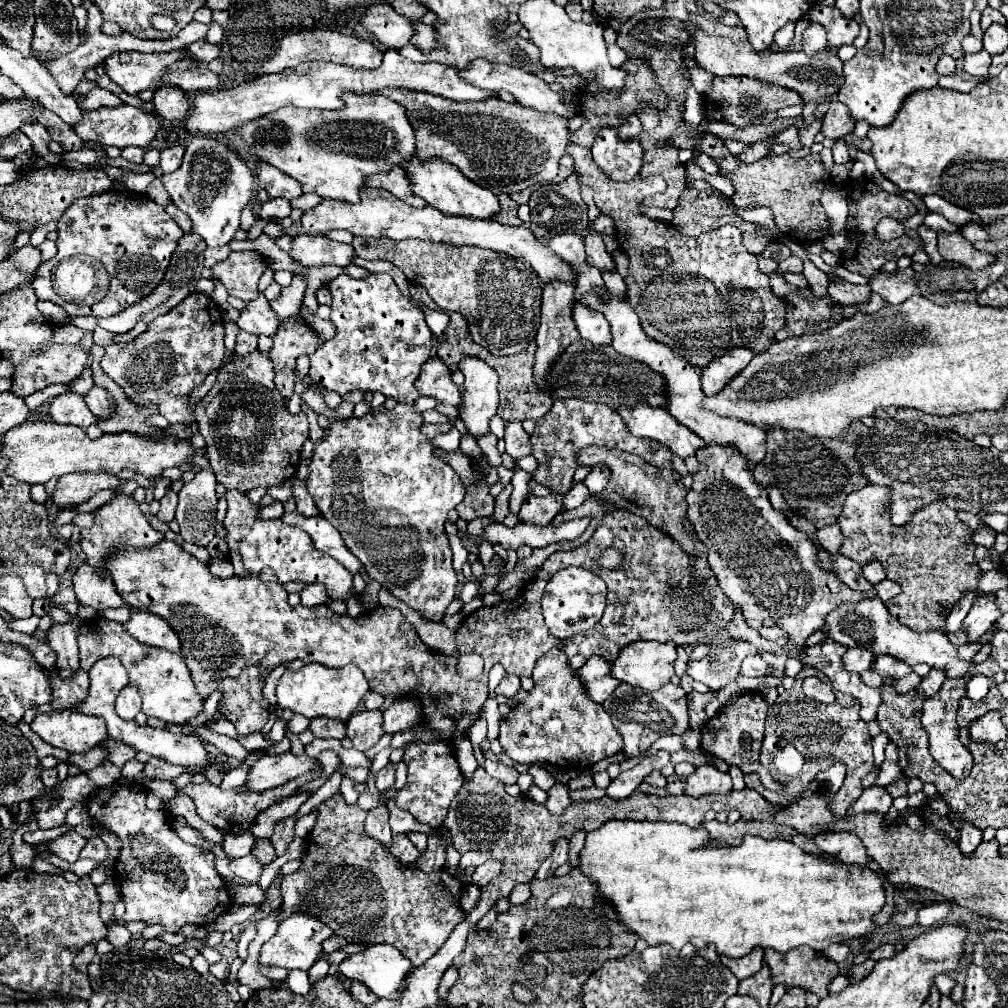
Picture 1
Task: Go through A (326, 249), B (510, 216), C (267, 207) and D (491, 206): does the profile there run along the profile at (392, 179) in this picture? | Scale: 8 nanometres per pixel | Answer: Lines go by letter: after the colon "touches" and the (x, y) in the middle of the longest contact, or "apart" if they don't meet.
A: apart
B: apart
C: apart
D: touches (410, 185)

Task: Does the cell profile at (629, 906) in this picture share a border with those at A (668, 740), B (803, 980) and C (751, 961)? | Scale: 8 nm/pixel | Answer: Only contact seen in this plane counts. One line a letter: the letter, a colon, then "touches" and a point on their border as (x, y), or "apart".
A: apart
B: touches (792, 949)
C: touches (742, 955)

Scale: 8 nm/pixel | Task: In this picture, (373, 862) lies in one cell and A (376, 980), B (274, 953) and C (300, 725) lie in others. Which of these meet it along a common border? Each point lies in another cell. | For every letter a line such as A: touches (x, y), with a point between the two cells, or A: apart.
A: touches (396, 948)
B: touches (313, 917)
C: apart

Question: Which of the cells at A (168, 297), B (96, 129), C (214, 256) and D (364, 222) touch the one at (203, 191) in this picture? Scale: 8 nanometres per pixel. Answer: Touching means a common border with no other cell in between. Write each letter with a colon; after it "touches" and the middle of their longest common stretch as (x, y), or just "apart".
A: touches (200, 236)
B: apart
C: touches (218, 245)
D: apart

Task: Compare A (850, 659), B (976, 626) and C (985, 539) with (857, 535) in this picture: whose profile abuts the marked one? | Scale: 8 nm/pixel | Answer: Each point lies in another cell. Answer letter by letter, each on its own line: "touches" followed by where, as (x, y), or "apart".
A: apart
B: touches (967, 634)
C: touches (973, 539)

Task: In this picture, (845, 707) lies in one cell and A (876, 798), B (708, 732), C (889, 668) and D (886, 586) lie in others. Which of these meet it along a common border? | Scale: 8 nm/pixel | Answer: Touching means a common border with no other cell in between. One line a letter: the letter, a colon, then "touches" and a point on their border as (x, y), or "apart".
A: touches (854, 801)
B: touches (763, 736)
C: apart
D: apart

